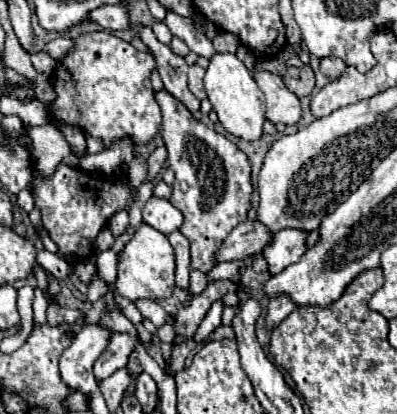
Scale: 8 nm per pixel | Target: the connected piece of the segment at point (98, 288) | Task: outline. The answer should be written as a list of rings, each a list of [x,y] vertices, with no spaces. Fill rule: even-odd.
[[[95,278],[95,280],[91,282],[91,286],[89,286],[89,292],[87,292],[87,304],[93,304],[93,302],[97,302],[99,298],[103,298],[107,290],[109,290],[109,286],[107,286],[105,282],[101,282],[99,278]]]

